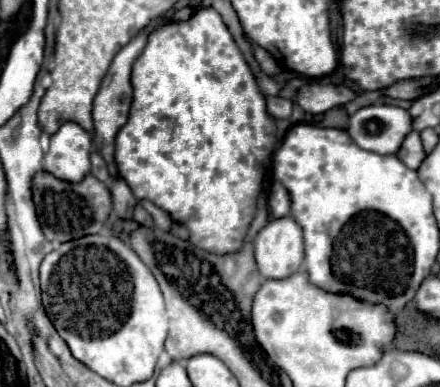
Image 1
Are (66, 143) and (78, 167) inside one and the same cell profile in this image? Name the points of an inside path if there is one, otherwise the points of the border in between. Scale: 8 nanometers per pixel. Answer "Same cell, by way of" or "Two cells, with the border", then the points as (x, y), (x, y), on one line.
Same cell, by way of (74, 155)

